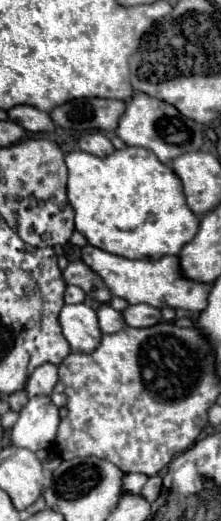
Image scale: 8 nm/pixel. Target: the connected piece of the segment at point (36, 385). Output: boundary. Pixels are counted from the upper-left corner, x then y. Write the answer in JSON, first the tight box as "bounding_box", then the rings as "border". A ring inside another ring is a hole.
{"bounding_box":[26,363,58,397],"border":[[[44,363],[42,367],[38,367],[26,383],[26,393],[28,397],[36,397],[36,395],[50,395],[54,391],[54,385],[58,381],[58,367],[54,367],[52,363]]]}

